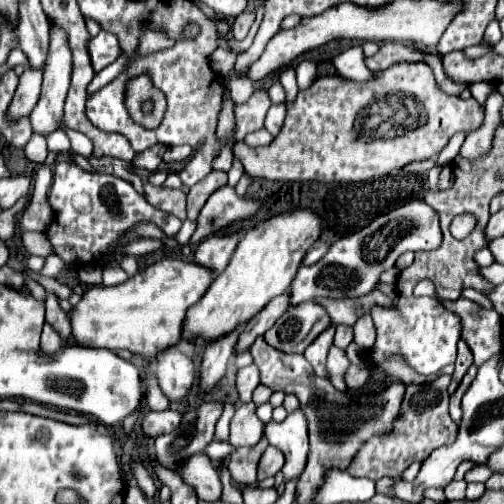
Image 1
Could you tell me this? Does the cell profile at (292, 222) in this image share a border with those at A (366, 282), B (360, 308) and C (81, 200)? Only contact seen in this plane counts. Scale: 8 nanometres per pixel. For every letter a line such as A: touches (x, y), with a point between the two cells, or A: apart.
A: touches (293, 278)
B: apart
C: apart

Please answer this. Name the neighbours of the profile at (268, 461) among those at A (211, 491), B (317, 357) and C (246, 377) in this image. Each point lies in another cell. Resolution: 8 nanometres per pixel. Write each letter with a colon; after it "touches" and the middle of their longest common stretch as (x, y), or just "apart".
A: apart
B: apart
C: apart

